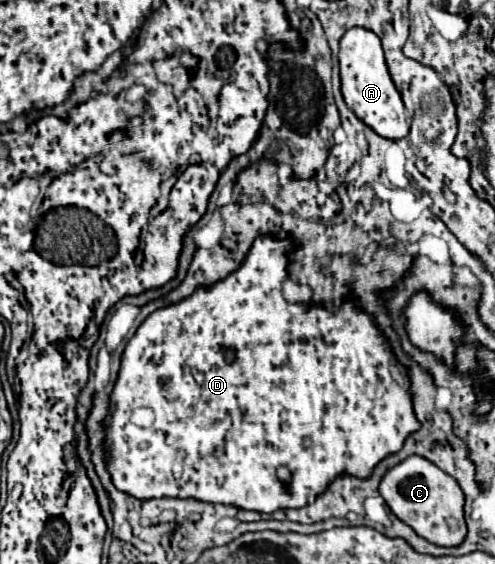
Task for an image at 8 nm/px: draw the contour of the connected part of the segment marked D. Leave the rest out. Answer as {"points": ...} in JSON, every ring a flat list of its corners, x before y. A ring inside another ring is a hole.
{"points":[[260,235,254,239,248,255,240,263,240,267,230,273,228,277,216,281,214,285,202,285,186,299,166,305,162,309,156,309,150,313,144,323,136,329,134,337,126,343,126,349,122,353,122,363,118,371,118,379,114,383,114,389,110,393,110,407,108,417,104,419,104,429,108,435,104,435,104,441,108,445,108,457,106,467,112,475,112,483,118,491,128,493,140,501,148,499,162,499,162,497,178,497,178,499,198,499,204,503,222,503,222,505,234,505,240,509,252,509,274,513,278,509,296,509,304,507,306,503,314,503,314,497,322,495,326,487,340,475,352,475,352,477,370,477,374,467,388,455,398,453,414,431,420,429,420,421,414,413,412,405,412,393,410,393,410,377,402,363,396,361,390,343,386,341,384,333,374,323,374,317,368,315,362,307,358,307,358,297,348,295,340,303,340,307,326,307,322,303,288,303,282,297,282,283,288,279,288,265,290,265,290,253,294,251,294,239,286,235,284,239,278,239,276,235],[138,407,148,407,154,411,154,423,144,429,134,423,130,423,130,413],[310,437,314,447,306,449,302,445,302,439],[280,465,286,465,292,473,292,479,288,485,282,485,282,481,276,477,276,469],[262,489,262,499,258,499,254,509,254,493]]}

